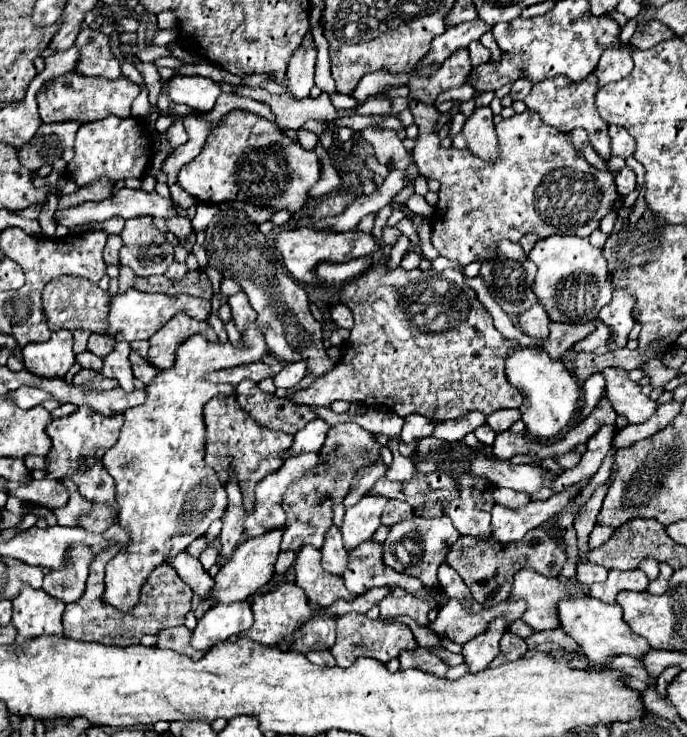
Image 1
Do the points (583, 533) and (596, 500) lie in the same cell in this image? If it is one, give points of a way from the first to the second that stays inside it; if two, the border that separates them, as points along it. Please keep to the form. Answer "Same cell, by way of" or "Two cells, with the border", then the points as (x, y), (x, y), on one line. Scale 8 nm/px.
Same cell, by way of (585, 517)

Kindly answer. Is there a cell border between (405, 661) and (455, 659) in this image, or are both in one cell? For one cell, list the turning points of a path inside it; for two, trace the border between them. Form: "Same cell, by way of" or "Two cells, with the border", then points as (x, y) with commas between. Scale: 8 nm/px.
Two cells, with the border (426, 649), (428, 651), (431, 651), (433, 655), (439, 657), (441, 661), (447, 663), (449, 667)

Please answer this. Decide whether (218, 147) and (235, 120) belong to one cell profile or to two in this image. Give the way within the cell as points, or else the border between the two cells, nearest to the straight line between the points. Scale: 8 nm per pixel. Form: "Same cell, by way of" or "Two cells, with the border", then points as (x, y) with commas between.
Same cell, by way of (232, 134)

